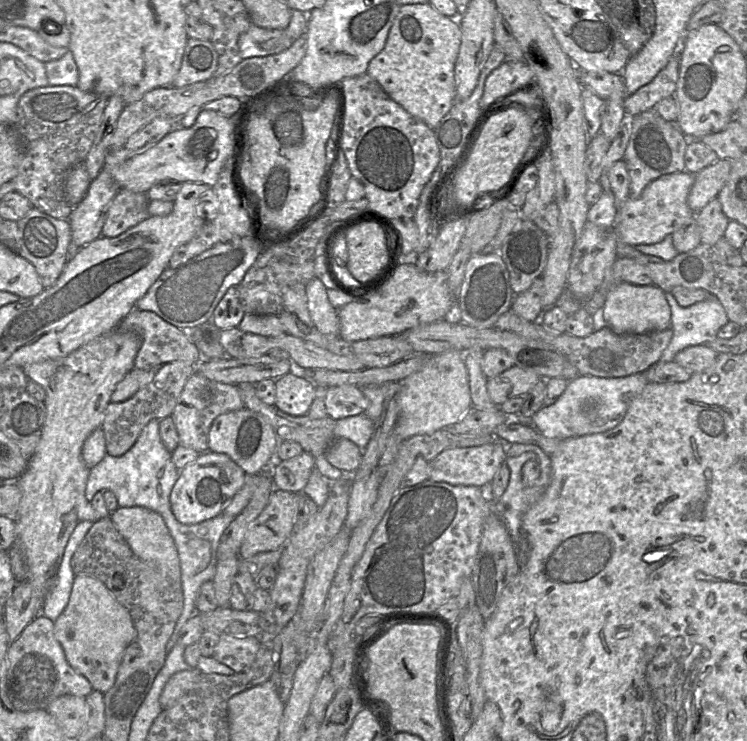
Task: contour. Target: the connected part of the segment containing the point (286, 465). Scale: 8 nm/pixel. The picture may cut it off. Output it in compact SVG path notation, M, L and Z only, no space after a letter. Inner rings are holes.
M304 451L289 460L274 460L269 474L275 488L290 493L303 492L315 468L315 460L316 458Z

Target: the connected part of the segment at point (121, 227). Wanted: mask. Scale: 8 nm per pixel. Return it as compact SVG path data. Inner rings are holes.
M120 189L110 203L102 228L102 236L117 237L150 217L146 193Z

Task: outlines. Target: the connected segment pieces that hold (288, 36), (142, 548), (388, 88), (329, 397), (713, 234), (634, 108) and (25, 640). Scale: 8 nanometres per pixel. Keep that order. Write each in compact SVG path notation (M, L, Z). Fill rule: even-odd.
M292 10L290 24L285 29L269 30L252 23L238 40L242 60L274 55L289 49L306 33L307 23L308 15L298 10Z
M119 507L110 514L110 517L117 531L139 559L155 565L168 580L181 584L177 548L164 520L158 513L144 507Z
M430 3L402 5L385 47L369 63L367 74L413 117L435 129L456 101L455 64L461 28Z
M341 385L326 389L325 405L328 417L339 420L365 413L368 402L362 393L362 388Z
M717 197L696 214L695 221L699 228L701 244L714 246L718 240L724 237L730 220L724 214L721 202Z
M673 56L667 65L645 86L631 95L626 95L623 107L629 118L647 110L654 110L655 105L664 98L673 97L679 78L680 58Z
M42 614L9 646L7 689L12 704L19 711L47 709L49 703L60 696L86 698L94 690L90 682L70 666L55 638L54 622Z

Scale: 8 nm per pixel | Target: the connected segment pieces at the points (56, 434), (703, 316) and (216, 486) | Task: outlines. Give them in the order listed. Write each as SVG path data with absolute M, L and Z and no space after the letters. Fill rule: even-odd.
M113 330L81 346L79 349L75 350L66 357L55 360L47 360L43 362L33 363L25 367L22 367L27 378L29 380L38 383L46 392L46 398L44 400L44 405L46 409L46 418L40 442L36 448L34 455L29 460L28 466L24 471L24 473L16 481L12 481L12 482L17 482L17 485L19 486L22 494L19 511L15 519L17 527L16 545L19 546L25 559L25 563L27 566L27 582L30 584L32 592L35 594L35 596L42 598L42 608L44 605L45 595L49 587L51 586L51 580L54 578L56 574L58 565L62 559L69 537L74 531L75 527L82 521L95 522L98 520L96 512L92 507L91 502L88 501L85 496L85 490L86 490L87 480L90 474L90 469L84 463L81 451L87 437L97 428L101 428L105 418L105 411L107 409L107 406L111 403L110 400L111 395L115 391L117 384L126 376L127 373L129 373L134 368L134 360L140 349L140 346L141 346L141 339L136 333L133 332L121 333L117 330Z
M666 292L665 297L671 310L670 327L672 328L673 336L659 360L661 362L673 361L675 355L686 347L704 345L717 339L719 329L729 322L723 305L716 298L704 300L688 307L683 307L678 304L671 293Z
M204 452L179 472L171 494L170 505L175 518L191 525L211 519L223 512L235 494L243 487L245 472L227 455Z

